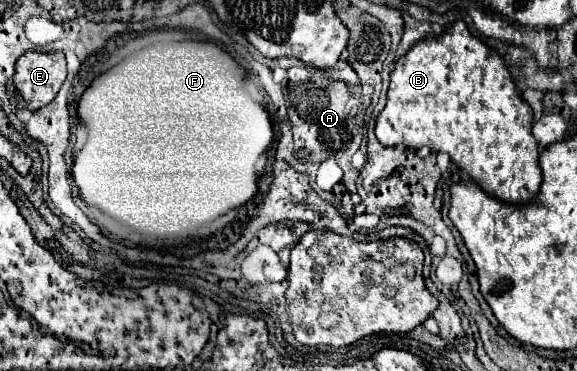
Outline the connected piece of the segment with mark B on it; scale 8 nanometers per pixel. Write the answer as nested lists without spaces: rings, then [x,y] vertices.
[[[456,21],[442,37],[418,41],[404,57],[398,59],[390,75],[388,103],[376,119],[376,137],[384,147],[430,145],[432,151],[448,153],[474,183],[490,197],[510,205],[530,205],[538,199],[542,171],[538,167],[538,145],[532,137],[532,111],[518,95],[516,85],[502,57],[486,43],[470,35],[464,21]]]

